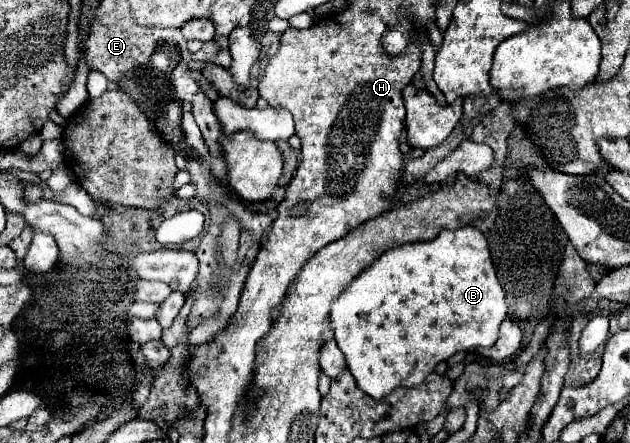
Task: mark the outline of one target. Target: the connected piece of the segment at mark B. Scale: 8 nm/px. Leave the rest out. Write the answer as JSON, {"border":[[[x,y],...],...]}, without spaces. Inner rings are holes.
{"border":[[[474,226],[442,230],[430,242],[404,244],[384,252],[376,264],[366,268],[352,284],[332,302],[330,322],[334,340],[346,356],[348,370],[374,400],[384,398],[394,388],[420,386],[434,368],[462,350],[478,346],[490,348],[498,340],[498,326],[508,316],[504,290],[496,278],[484,234]]]}

